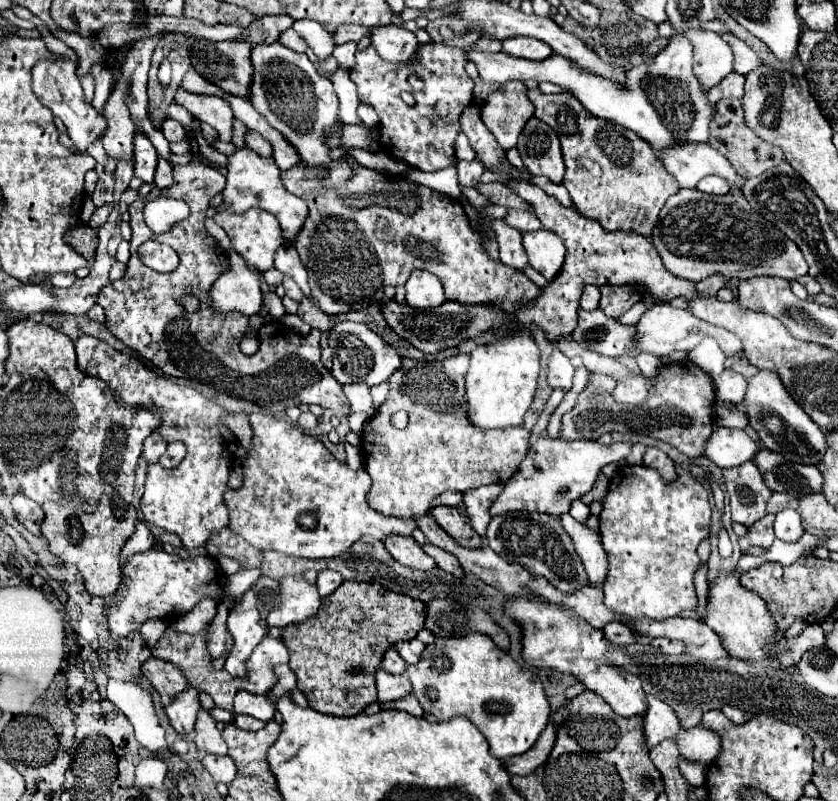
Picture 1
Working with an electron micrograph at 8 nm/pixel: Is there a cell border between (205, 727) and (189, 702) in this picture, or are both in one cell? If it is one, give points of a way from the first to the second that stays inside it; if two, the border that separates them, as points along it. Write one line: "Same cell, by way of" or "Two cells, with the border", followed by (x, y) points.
Two cells, with the border (192, 735), (194, 732), (194, 726), (196, 723), (196, 718), (199, 709), (202, 708)

